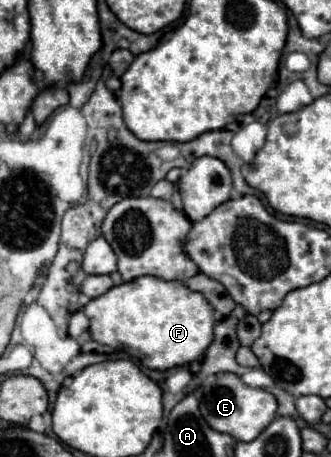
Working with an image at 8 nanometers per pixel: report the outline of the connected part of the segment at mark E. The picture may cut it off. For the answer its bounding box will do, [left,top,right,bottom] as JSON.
[201,373,277,441]

